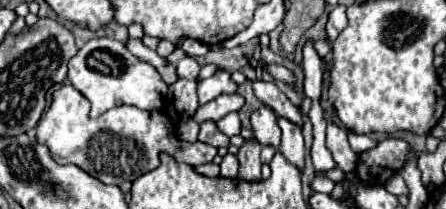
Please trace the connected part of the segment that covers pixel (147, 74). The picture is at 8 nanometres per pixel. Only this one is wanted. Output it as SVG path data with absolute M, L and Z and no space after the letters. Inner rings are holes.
M110 38L88 40L78 50L78 54L70 58L68 80L92 104L92 118L98 118L106 110L120 104L130 104L140 110L156 110L166 102L168 94L168 84L162 80L162 76L152 64L138 60L122 42Z

